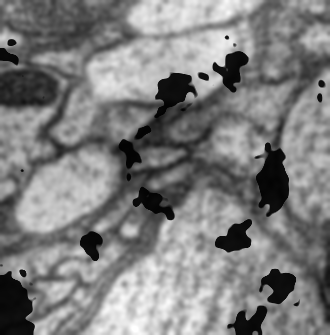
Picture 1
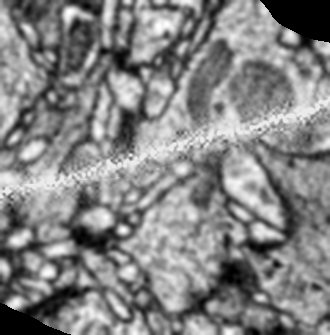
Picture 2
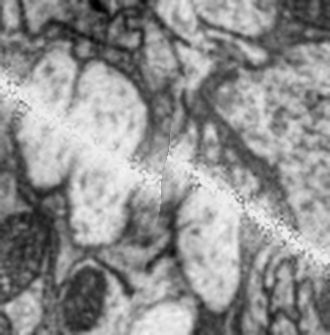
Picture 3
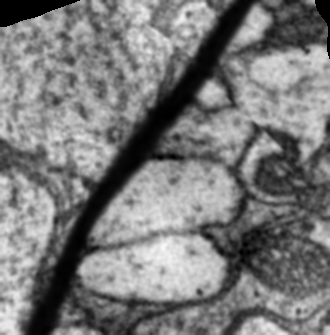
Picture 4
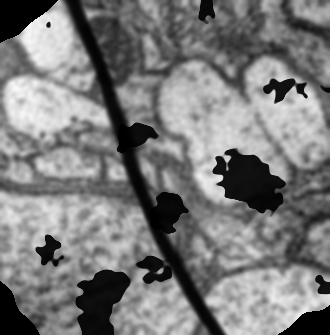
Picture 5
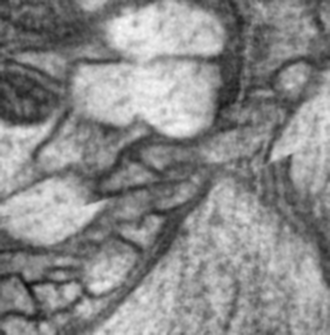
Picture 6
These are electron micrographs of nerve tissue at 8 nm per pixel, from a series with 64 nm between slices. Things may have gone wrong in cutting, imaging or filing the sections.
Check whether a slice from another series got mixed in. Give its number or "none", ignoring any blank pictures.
2

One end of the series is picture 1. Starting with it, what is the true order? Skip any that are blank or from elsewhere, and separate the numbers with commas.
1, 3, 5, 6, 4

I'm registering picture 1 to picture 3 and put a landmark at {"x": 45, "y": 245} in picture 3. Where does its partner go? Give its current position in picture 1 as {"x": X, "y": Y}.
{"x": 59, "y": 35}

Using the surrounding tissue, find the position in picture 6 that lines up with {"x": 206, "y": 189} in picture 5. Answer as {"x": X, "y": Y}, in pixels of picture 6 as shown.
{"x": 185, "y": 132}

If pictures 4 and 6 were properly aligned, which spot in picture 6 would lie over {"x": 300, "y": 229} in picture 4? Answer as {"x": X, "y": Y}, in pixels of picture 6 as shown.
{"x": 7, "y": 30}

